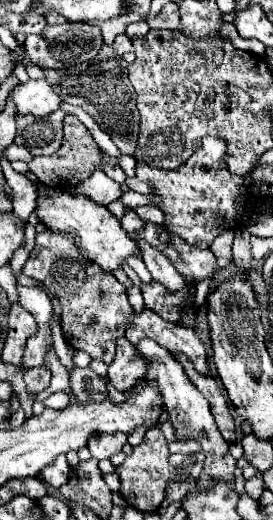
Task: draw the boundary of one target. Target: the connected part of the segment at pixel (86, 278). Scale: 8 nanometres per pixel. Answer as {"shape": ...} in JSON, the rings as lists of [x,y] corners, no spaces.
{"shape":[[[54,231],[36,235],[36,245],[22,273],[38,279],[48,291],[58,295],[62,303],[60,325],[68,345],[110,365],[114,359],[116,339],[124,335],[132,317],[132,307],[128,303],[124,285],[120,285],[116,277],[108,275],[102,267],[96,267],[96,263],[84,259],[72,241],[72,235]]]}

